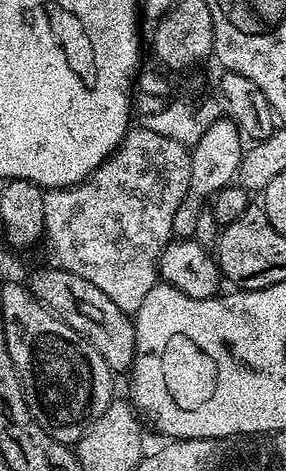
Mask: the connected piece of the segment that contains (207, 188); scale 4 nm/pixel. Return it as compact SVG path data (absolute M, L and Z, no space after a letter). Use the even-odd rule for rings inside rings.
M222 116L210 123L197 140L195 146L190 147L191 167L189 168L189 188L181 208L177 208L173 216L172 235L176 239L195 238L199 230L199 217L203 214L203 198L211 200L219 190L225 189L236 181L239 165L243 159L245 149L244 135L239 133L238 126L230 117Z

